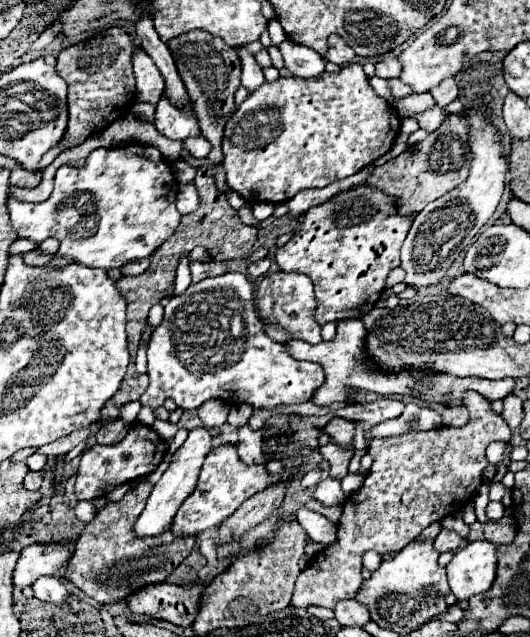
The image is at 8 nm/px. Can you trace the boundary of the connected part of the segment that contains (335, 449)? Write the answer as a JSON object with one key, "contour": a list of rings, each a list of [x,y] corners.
{"contour":[[[328,443],[324,447],[320,447],[320,455],[328,461],[330,465],[330,477],[342,481],[348,475],[348,463],[352,459],[352,449],[342,449],[334,443]]]}

